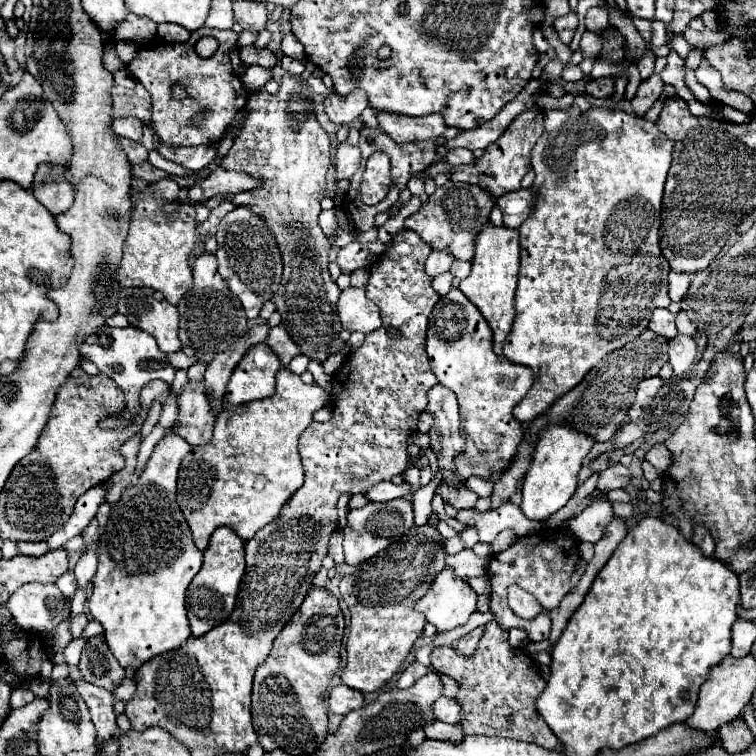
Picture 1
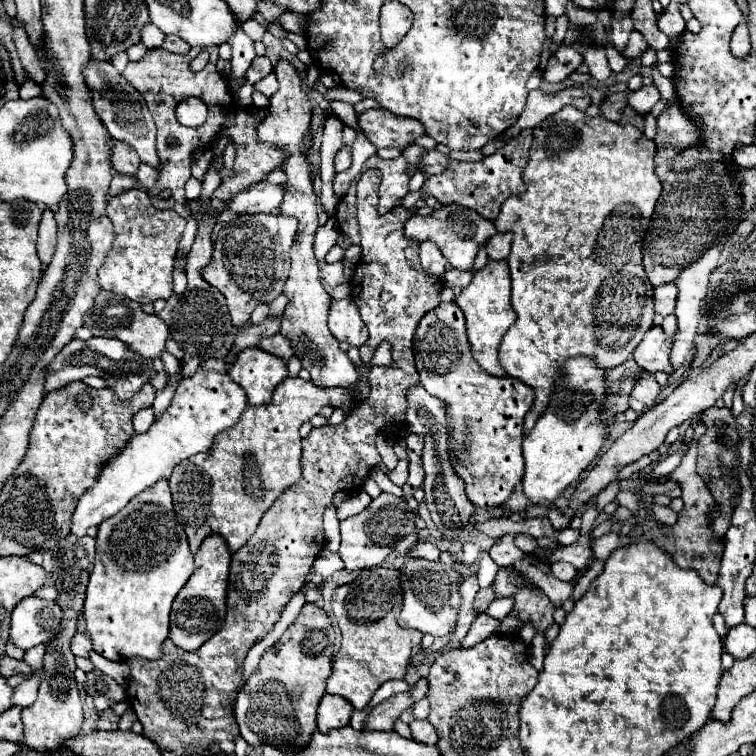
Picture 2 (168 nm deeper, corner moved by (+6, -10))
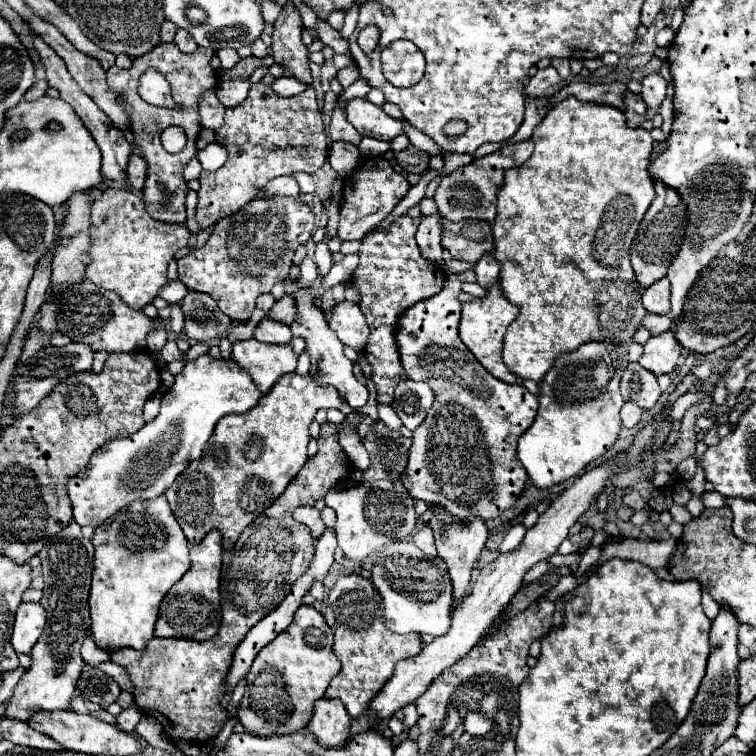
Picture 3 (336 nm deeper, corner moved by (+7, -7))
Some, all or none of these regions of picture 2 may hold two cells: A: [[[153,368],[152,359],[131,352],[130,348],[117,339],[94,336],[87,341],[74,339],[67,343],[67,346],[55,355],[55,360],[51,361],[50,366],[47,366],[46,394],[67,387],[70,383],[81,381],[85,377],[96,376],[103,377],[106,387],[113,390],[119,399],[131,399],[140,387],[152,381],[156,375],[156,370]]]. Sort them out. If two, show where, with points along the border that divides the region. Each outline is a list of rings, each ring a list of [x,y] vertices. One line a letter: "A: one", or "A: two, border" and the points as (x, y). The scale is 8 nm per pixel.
A: one

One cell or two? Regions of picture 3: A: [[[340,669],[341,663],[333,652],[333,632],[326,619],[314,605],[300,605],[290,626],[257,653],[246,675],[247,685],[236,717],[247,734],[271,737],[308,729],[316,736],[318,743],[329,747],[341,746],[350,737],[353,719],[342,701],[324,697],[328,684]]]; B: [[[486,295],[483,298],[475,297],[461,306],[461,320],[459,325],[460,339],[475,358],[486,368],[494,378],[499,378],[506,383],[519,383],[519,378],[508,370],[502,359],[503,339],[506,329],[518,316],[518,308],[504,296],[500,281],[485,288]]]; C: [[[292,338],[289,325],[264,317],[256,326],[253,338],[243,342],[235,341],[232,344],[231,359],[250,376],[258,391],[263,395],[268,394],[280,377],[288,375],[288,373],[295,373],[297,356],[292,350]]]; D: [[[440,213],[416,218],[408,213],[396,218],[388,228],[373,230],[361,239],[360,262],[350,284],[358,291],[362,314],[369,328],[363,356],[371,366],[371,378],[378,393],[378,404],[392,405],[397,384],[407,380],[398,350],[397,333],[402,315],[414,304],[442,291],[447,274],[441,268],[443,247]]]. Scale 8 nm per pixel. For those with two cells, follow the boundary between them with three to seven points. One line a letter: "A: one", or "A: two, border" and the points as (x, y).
A: two, border (323, 697), (314, 704), (307, 728)
B: one
C: two, border (253, 338), (270, 344), (290, 344)
D: two, border (421, 217), (414, 235), (418, 251), (428, 261), (440, 265)

